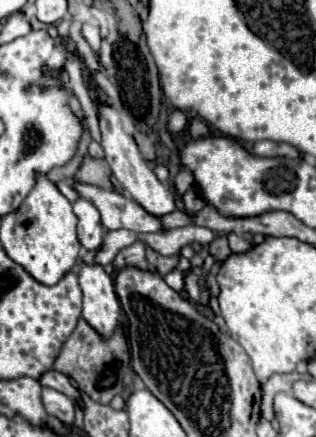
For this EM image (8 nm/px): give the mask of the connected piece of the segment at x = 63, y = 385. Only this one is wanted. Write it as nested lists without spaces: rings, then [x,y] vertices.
[[[48,370],[48,372],[40,378],[40,384],[42,384],[42,386],[48,386],[48,388],[54,388],[54,390],[58,390],[58,392],[62,392],[62,394],[66,394],[72,402],[76,402],[76,404],[80,404],[80,408],[84,408],[82,396],[80,396],[78,388],[74,388],[74,386],[70,384],[68,376],[64,376],[64,374],[56,372],[56,370]]]

